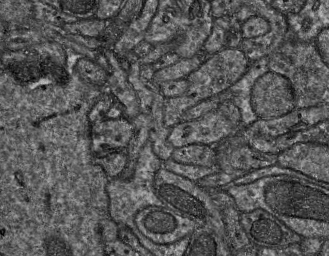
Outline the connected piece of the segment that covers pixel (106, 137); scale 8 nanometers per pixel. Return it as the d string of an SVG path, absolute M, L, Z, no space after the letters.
M124 116L91 124L91 150L94 155L110 150L126 150L133 133L132 123Z

